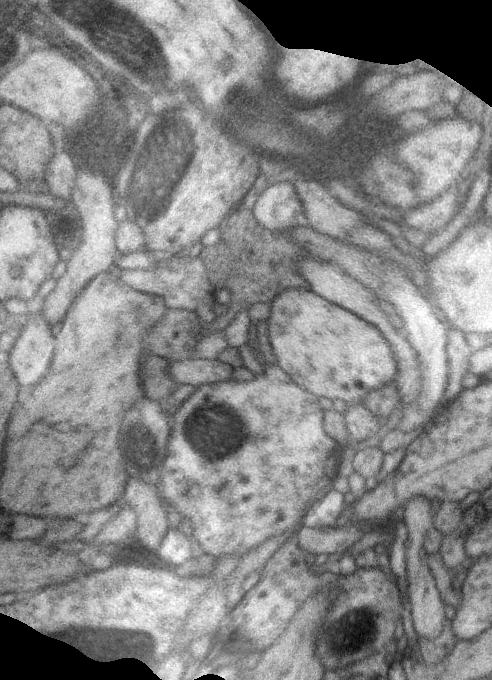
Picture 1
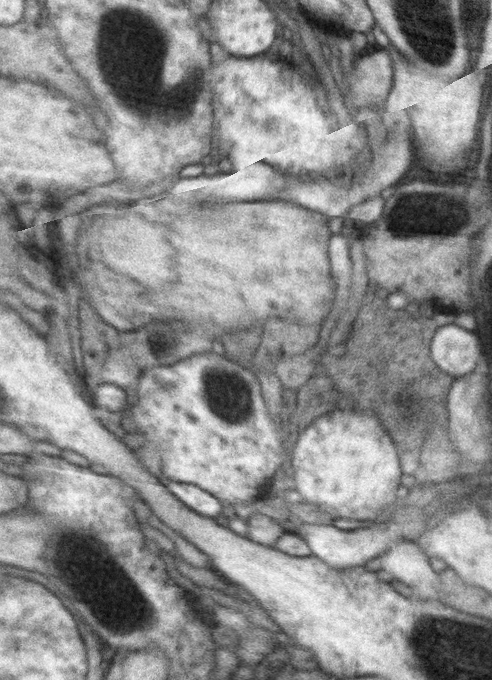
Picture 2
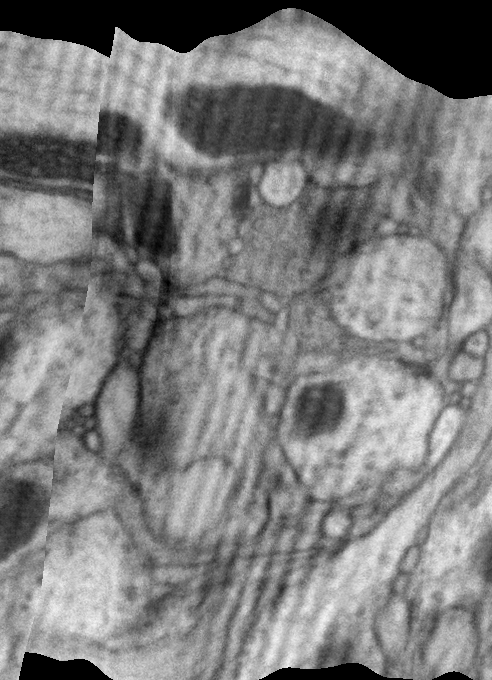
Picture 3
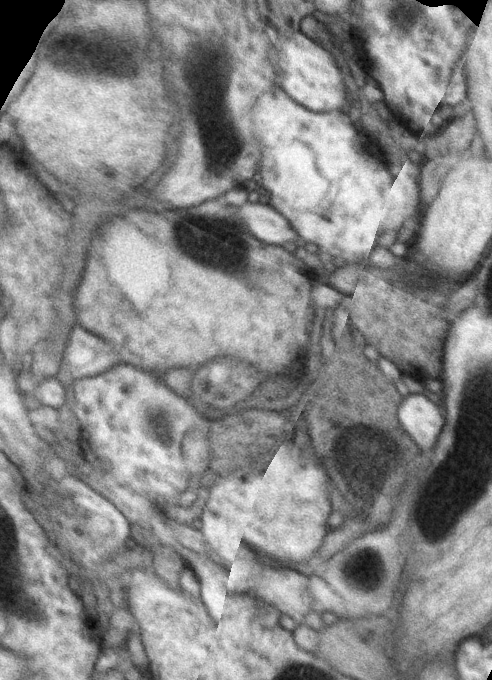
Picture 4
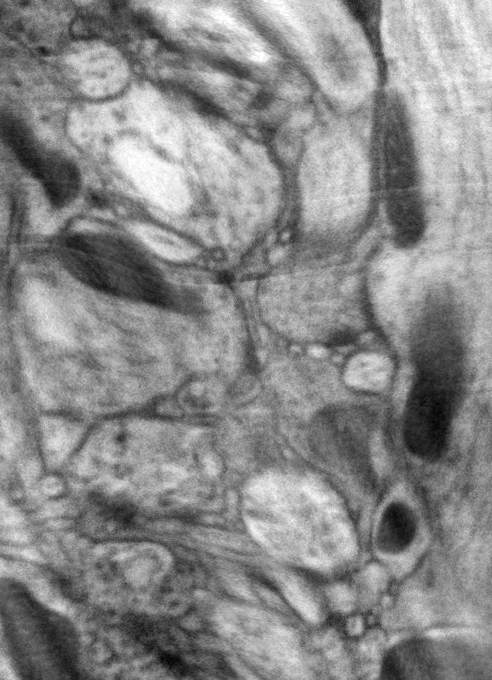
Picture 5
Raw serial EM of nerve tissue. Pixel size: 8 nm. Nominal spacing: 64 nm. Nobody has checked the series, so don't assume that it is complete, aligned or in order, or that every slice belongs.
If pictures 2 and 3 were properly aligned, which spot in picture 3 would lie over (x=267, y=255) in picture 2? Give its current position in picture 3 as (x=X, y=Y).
(x=191, y=374)

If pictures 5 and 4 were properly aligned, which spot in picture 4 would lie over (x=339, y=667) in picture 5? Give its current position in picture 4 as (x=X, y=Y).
(x=232, y=642)

